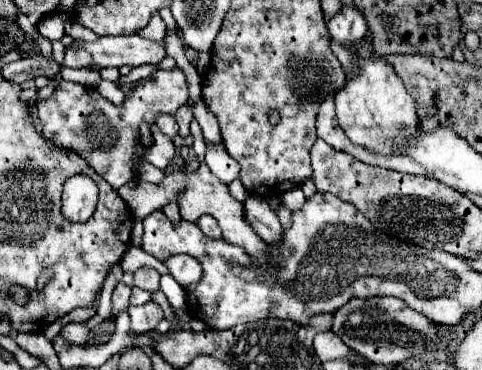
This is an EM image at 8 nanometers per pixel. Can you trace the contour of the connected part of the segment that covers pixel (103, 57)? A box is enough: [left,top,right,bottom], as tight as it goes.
[62,36,166,68]

